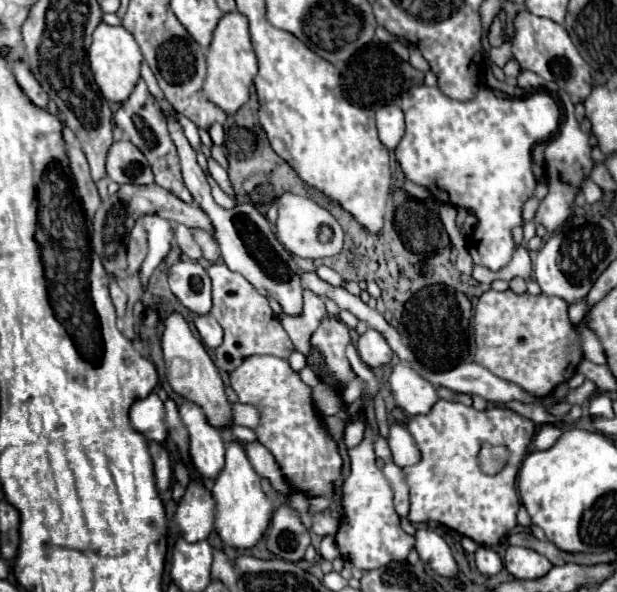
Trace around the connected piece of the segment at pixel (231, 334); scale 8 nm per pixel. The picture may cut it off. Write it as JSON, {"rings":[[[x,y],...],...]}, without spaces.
{"rings":[[[222,263],[210,265],[208,275],[212,279],[212,301],[214,301],[210,315],[214,315],[224,329],[224,341],[216,349],[216,367],[230,373],[250,355],[274,355],[288,359],[294,345],[288,333],[282,329],[278,317],[272,313],[268,299],[260,295],[252,287],[252,283],[248,283],[240,273],[230,271]]]}

